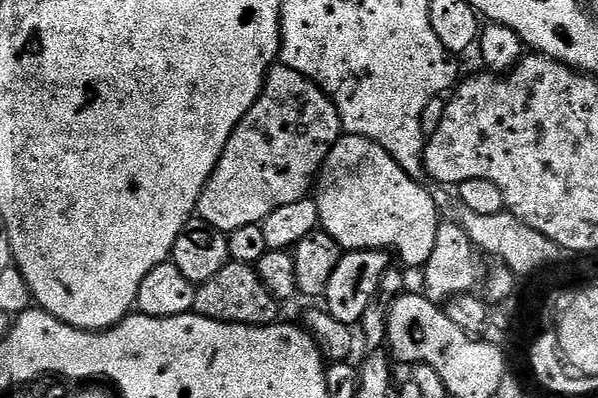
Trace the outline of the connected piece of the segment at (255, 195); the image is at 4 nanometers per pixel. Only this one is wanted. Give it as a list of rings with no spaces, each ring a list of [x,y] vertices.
[[[276,63],[267,71],[257,102],[249,114],[241,118],[229,142],[225,142],[225,150],[203,187],[197,209],[198,219],[228,234],[250,224],[262,225],[263,219],[277,210],[277,206],[289,206],[289,202],[304,199],[310,193],[307,192],[310,188],[312,191],[329,150],[339,141],[342,132],[343,123],[335,108],[335,101],[288,64]]]

